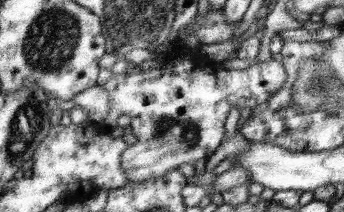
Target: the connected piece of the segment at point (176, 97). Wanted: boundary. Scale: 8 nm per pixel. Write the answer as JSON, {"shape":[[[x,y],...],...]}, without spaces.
{"shape":[[[169,58],[167,64],[172,74],[180,76],[158,76],[162,72],[154,64],[148,71],[137,69],[113,74],[102,85],[108,91],[111,110],[131,119],[129,130],[137,137],[137,142],[123,153],[122,166],[127,172],[128,184],[162,178],[181,164],[195,164],[206,159],[220,146],[224,122],[234,106],[246,114],[274,96],[288,78],[282,62],[270,59],[246,69],[217,69],[215,74],[220,78],[220,88],[212,88],[214,82],[188,82],[192,80],[187,73],[190,65],[184,60]]]}

